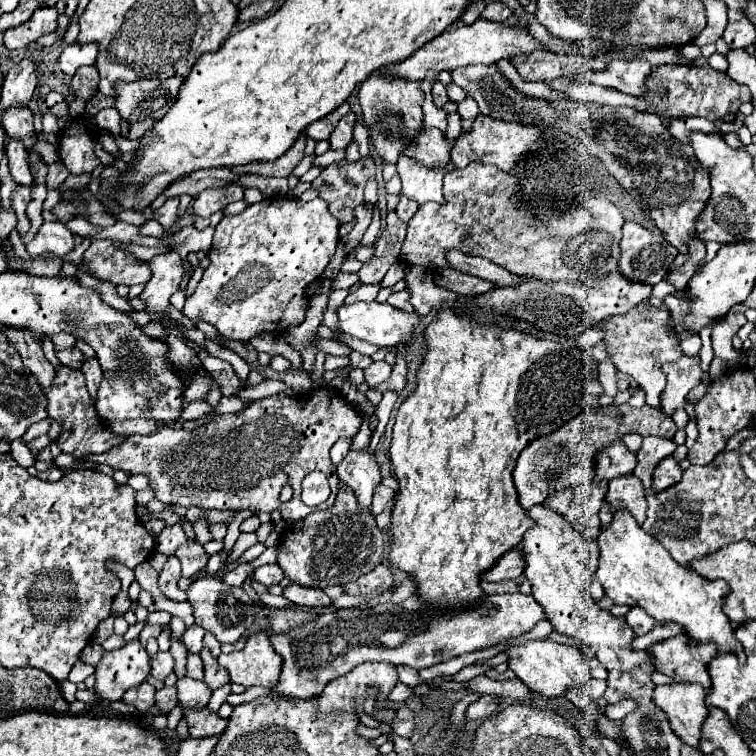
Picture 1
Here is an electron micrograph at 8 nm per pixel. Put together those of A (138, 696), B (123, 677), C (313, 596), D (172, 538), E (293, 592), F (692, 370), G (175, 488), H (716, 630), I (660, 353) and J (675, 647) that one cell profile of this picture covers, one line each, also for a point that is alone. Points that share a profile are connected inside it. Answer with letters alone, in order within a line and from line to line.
A
B
C E
D
F
G
H
I
J

